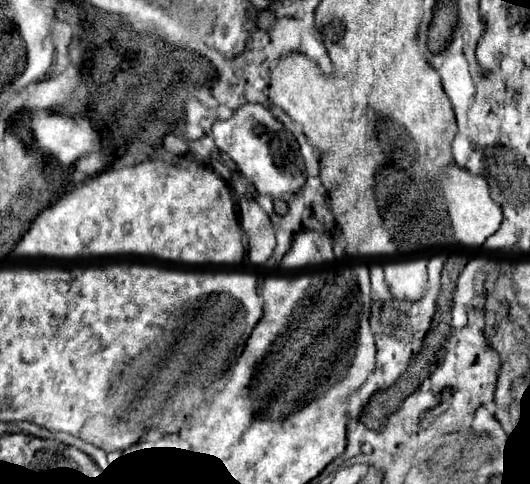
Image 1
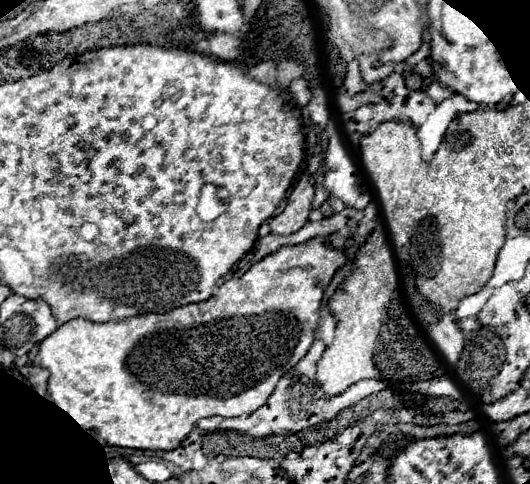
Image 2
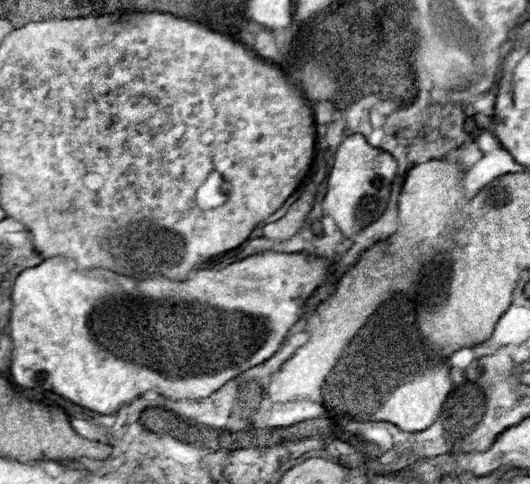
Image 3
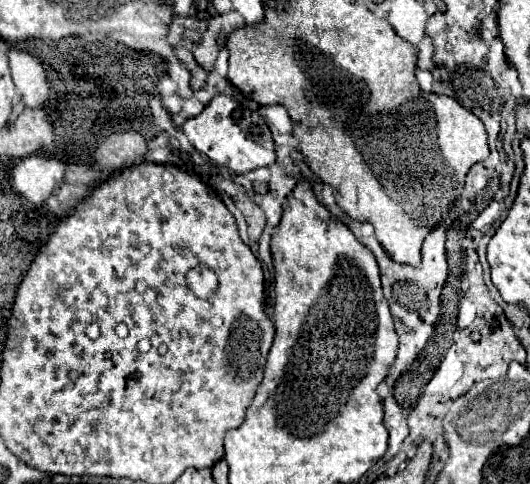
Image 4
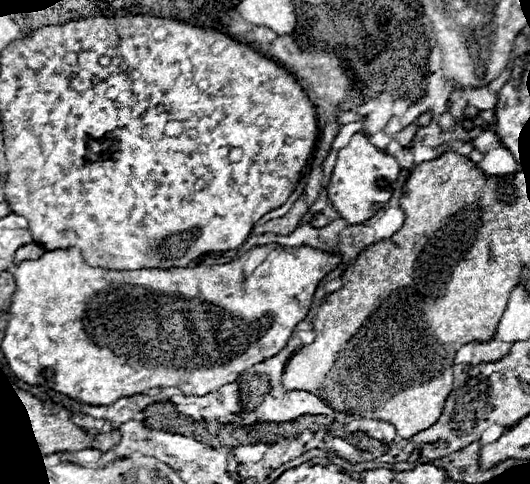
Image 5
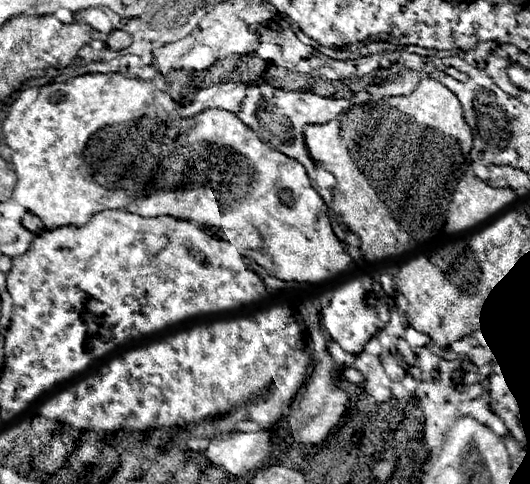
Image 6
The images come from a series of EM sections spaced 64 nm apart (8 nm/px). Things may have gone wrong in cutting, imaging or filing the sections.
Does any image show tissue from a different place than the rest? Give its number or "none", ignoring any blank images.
none

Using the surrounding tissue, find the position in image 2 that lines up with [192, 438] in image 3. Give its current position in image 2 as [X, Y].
[260, 447]

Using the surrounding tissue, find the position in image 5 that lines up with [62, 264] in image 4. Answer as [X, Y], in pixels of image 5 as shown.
[194, 51]

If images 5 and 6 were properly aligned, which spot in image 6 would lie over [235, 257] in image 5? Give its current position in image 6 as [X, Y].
[251, 261]

